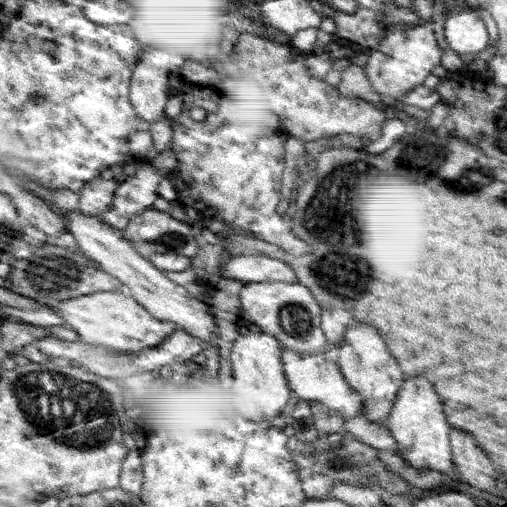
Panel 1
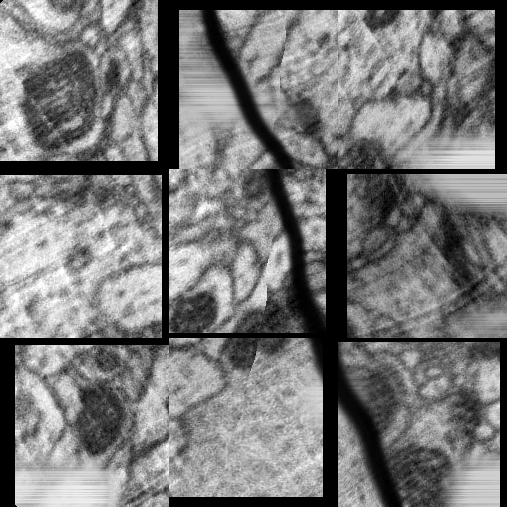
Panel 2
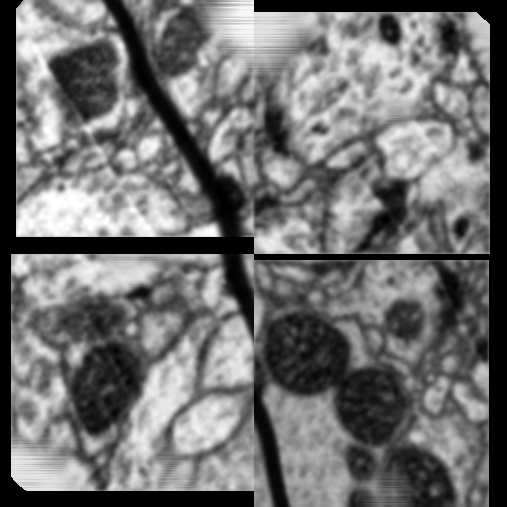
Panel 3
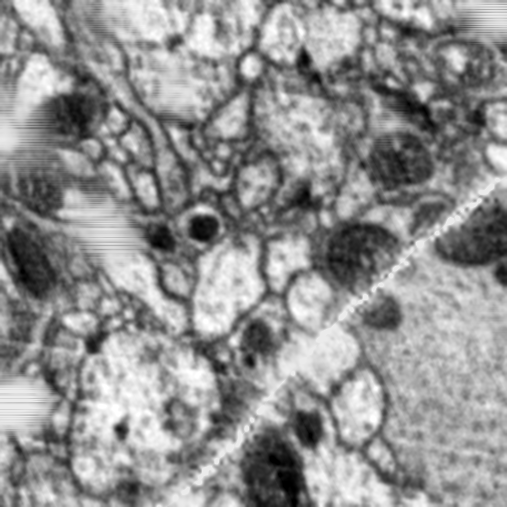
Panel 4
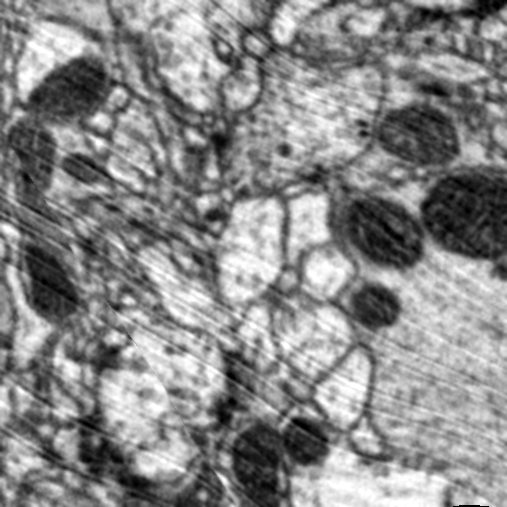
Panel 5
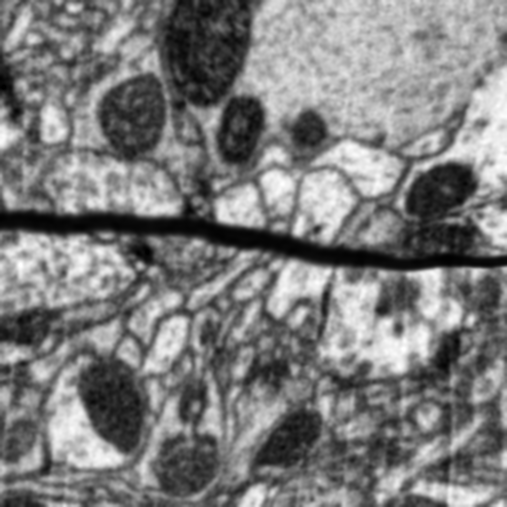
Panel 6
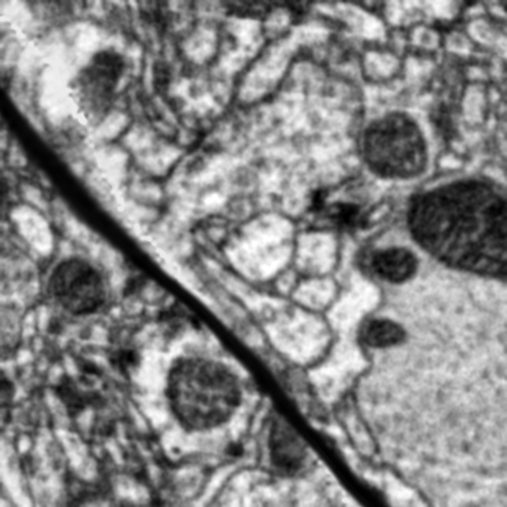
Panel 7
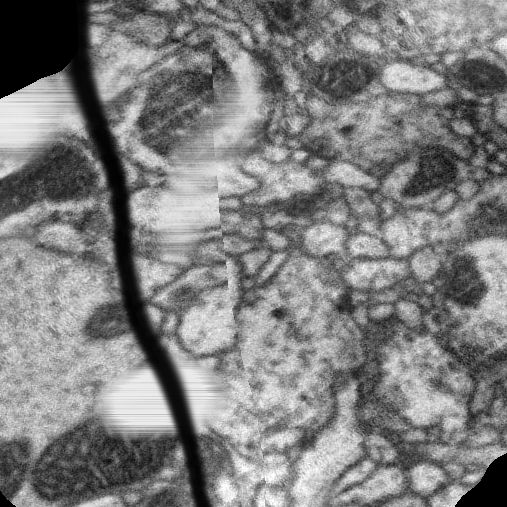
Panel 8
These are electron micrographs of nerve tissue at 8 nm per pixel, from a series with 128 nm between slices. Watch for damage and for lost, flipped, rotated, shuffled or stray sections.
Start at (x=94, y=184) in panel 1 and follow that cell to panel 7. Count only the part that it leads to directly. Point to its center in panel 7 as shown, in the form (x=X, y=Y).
(x=153, y=155)

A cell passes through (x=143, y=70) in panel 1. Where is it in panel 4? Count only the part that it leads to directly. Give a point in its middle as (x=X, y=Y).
(x=281, y=40)

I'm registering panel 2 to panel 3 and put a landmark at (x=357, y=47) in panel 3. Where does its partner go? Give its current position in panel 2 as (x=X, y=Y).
(x=354, y=40)

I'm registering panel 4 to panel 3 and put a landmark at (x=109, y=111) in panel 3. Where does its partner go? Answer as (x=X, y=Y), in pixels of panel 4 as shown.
(x=40, y=319)

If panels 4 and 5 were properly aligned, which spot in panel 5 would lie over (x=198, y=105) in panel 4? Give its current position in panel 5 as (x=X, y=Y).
(x=195, y=82)

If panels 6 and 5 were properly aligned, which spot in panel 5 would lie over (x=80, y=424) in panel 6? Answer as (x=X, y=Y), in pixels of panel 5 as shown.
(x=66, y=49)

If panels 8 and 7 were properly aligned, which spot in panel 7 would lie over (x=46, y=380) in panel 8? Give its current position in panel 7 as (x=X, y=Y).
(x=471, y=329)

